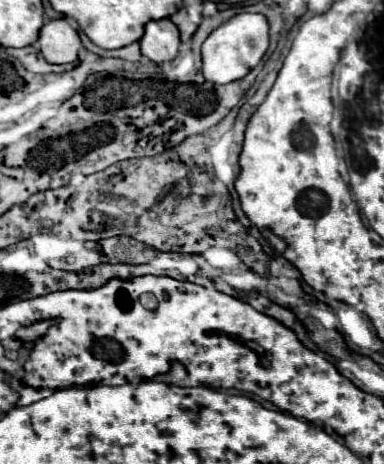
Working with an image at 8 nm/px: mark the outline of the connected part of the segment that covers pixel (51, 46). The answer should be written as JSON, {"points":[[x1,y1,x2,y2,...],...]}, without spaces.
{"points":[[59,18,47,22,41,28,37,44,49,64,67,64,77,60,81,38,75,28,71,28,63,18]]}

